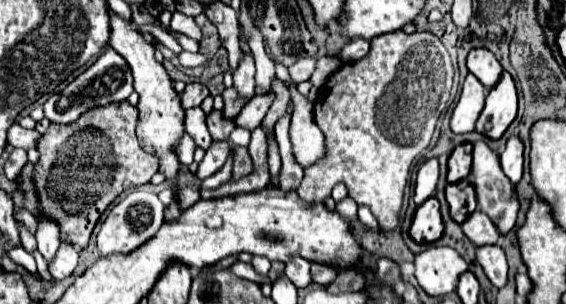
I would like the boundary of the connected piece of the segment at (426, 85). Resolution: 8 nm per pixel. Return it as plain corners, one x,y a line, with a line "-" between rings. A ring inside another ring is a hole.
404,31
374,37
370,51
360,61
344,63
328,81
320,87
314,103
314,121
324,133
326,153
314,165
304,169
304,179
298,187
298,195
310,203
322,203
330,197
336,183
348,187
348,195
358,205
368,205
382,229
394,229
398,225
398,213
402,207
404,187
410,177
410,165
414,157
424,151
432,139
434,125
440,113
446,109
452,87
452,63
442,41
430,31
416,31
406,35

